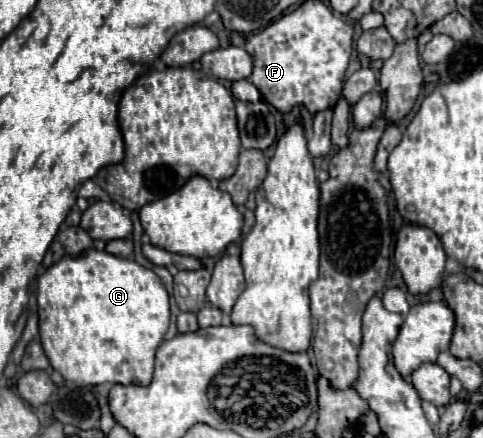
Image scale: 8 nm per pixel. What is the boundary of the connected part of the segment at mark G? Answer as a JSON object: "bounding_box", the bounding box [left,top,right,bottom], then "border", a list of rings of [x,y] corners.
{"bounding_box":[38,249,170,385],"border":[[[88,249],[76,257],[64,255],[38,277],[38,315],[44,353],[66,381],[78,385],[148,385],[152,381],[156,349],[170,325],[170,297],[152,269],[138,265],[134,259]]]}

